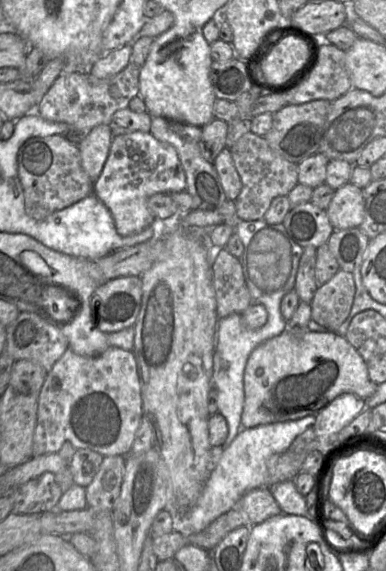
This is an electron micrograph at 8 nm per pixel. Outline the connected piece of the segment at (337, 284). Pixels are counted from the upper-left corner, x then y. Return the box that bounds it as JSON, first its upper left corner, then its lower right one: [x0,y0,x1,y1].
[310,269,354,332]

